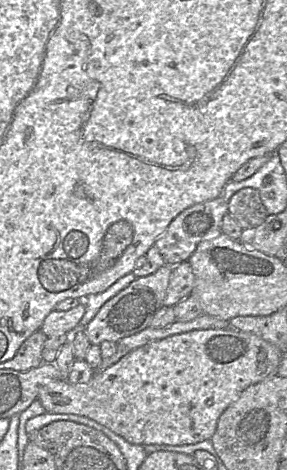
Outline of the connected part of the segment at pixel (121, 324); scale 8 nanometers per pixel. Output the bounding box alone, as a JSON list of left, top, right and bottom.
[85,265,172,345]

